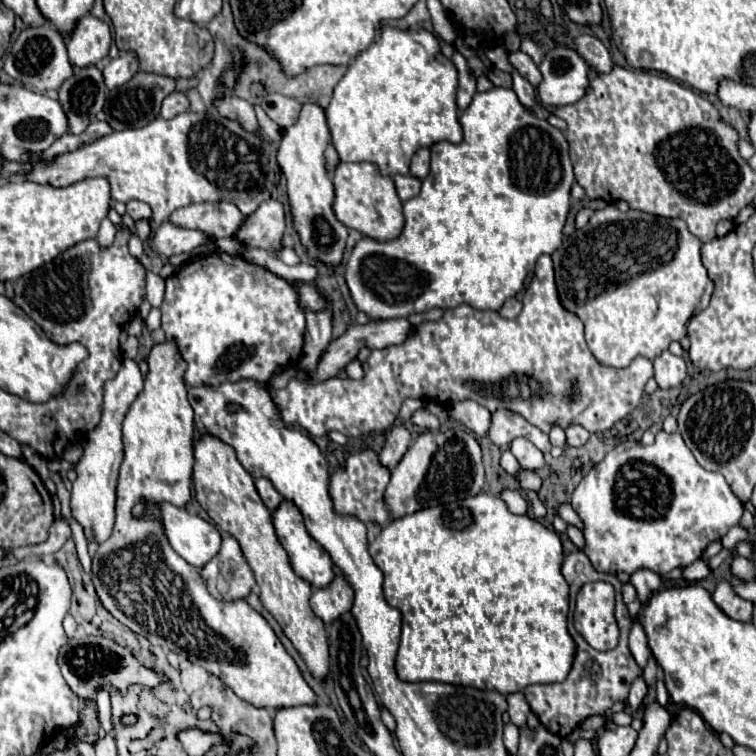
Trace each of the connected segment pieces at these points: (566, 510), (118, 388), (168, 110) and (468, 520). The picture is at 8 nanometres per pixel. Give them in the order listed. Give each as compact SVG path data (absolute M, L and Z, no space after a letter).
M562 505L560 509L558 509L558 515L568 523L568 525L574 525L574 527L578 527L580 531L584 529L584 523L580 523L580 517L576 515L576 511L570 507L570 505Z
M124 359L120 371L114 379L104 383L104 409L102 409L102 421L100 425L86 435L84 455L76 463L78 479L74 481L70 493L70 507L74 519L84 527L86 539L92 539L96 543L102 543L108 539L114 527L114 501L116 501L116 481L118 481L118 469L124 459L124 441L122 441L122 421L128 413L128 407L142 391L144 377L140 373L140 367L134 359Z
M174 91L172 95L168 95L166 99L164 99L164 103L162 103L162 117L164 119L172 119L172 117L176 117L178 113L184 113L184 111L188 111L190 109L190 101L188 101L188 97L182 93L182 91Z
M478 493L476 497L466 497L464 501L420 509L406 517L390 519L382 531L368 543L368 551L372 561L384 573L384 597L388 605L396 607L402 613L402 639L398 657L395 659L395 669L400 679L404 681L440 681L452 685L468 685L478 689L494 689L502 695L522 691L534 683L562 683L572 667L574 659L574 641L566 629L568 617L568 583L560 573L562 565L562 543L554 531L548 531L544 525L526 515L514 515L506 507L506 503L494 495Z

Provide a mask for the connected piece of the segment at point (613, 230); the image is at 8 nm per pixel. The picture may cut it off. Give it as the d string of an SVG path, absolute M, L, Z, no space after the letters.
M608 205L606 209L602 211L596 211L588 225L584 229L578 229L574 231L570 237L564 239L564 245L560 249L556 249L552 253L552 259L554 259L554 271L556 271L556 285L558 285L558 295L560 295L560 301L562 305L576 313L582 321L584 321L584 327L586 327L586 343L590 347L590 351L594 353L594 357L604 363L604 365L610 365L610 367L628 367L630 361L638 355L644 355L648 359L656 359L672 341L680 341L684 335L686 335L686 323L692 319L692 315L696 311L702 311L708 303L710 303L710 297L712 297L712 291L714 291L714 283L712 279L708 277L708 271L702 263L702 241L696 239L696 235L692 235L688 231L688 225L682 221L682 219L664 219L664 217L656 217L656 215L650 215L650 213L644 213L644 211L638 211L638 209L628 209L626 213L618 211L616 205Z

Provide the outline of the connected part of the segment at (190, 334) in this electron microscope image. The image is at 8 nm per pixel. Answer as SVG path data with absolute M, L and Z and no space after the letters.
M218 251L188 261L166 279L166 295L160 309L164 335L176 343L178 355L188 365L184 373L188 387L218 387L220 383L238 383L240 379L256 379L256 383L266 385L278 367L292 367L302 355L304 311L296 303L296 291L292 291L288 281L242 257Z

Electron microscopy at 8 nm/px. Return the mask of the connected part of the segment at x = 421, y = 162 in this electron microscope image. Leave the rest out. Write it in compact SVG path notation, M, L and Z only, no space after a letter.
M422 147L420 151L416 151L416 155L412 157L412 165L410 165L410 175L424 179L430 171L430 149Z

